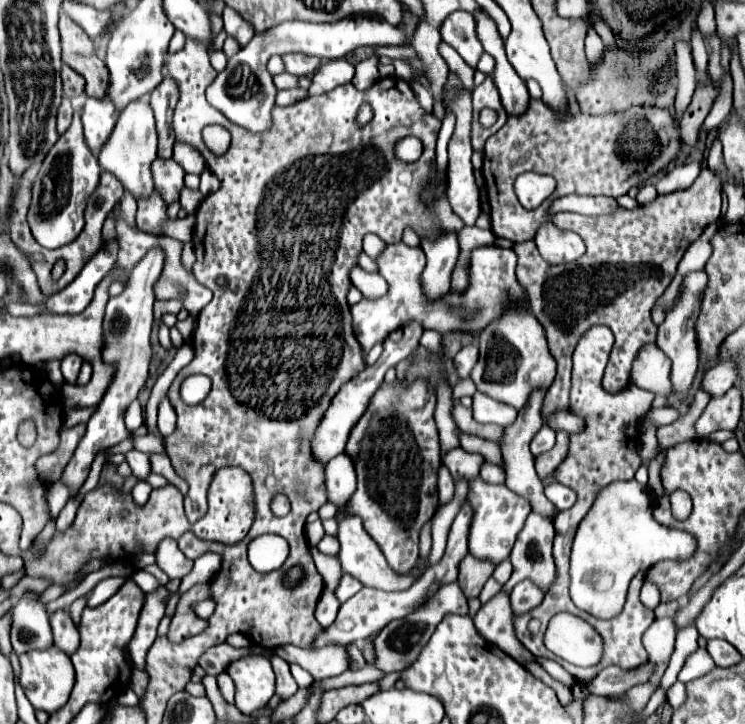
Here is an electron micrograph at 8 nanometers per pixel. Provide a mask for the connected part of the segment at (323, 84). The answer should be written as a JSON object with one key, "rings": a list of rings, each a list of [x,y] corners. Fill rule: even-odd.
{"rings":[[[337,59],[337,61],[329,61],[323,63],[317,73],[311,79],[311,87],[307,89],[309,95],[323,95],[327,91],[331,91],[337,85],[349,83],[355,75],[355,67],[345,61],[345,59]]]}

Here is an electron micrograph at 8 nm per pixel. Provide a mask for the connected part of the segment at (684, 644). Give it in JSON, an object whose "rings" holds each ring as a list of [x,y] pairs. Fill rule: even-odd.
{"rings":[[[685,627],[677,633],[677,639],[675,639],[675,651],[671,655],[671,663],[661,679],[661,687],[669,689],[675,681],[677,681],[677,673],[681,671],[681,665],[685,663],[685,657],[689,657],[689,653],[693,653],[697,649],[697,629],[695,627]]]}

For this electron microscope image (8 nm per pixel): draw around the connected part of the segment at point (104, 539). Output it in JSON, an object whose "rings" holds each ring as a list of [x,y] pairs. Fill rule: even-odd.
{"rings":[[[99,485],[85,495],[73,525],[65,533],[53,535],[39,561],[33,559],[33,547],[23,553],[23,559],[27,563],[27,575],[45,577],[53,585],[69,587],[79,579],[81,569],[91,559],[111,559],[111,561],[131,563],[133,555],[139,549],[155,553],[165,537],[177,541],[187,529],[189,521],[183,513],[183,495],[173,485],[167,485],[163,489],[153,489],[149,501],[141,507],[131,499],[131,493],[125,493],[121,487]]]}

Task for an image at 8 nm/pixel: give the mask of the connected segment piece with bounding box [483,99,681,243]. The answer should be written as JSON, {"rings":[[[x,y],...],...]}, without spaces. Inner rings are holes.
{"rings":[[[537,99],[529,101],[529,109],[521,117],[509,117],[507,123],[487,139],[485,151],[483,151],[483,175],[485,175],[485,189],[491,205],[491,227],[497,237],[511,239],[513,243],[529,241],[535,237],[537,229],[543,225],[547,217],[547,209],[551,201],[557,197],[569,195],[569,193],[581,193],[581,195],[607,195],[607,197],[619,197],[625,195],[631,187],[641,187],[643,179],[655,175],[657,171],[665,169],[669,161],[677,157],[681,149],[681,137],[675,129],[671,129],[671,113],[661,107],[637,107],[633,111],[623,111],[623,113],[609,113],[603,117],[597,115],[587,115],[587,113],[575,113],[569,115],[565,123],[557,123],[551,109]],[[589,143],[603,143],[603,151],[589,151]],[[527,171],[535,173],[547,173],[553,175],[557,181],[555,193],[539,207],[533,211],[527,211],[521,207],[513,183],[515,177]]]}

